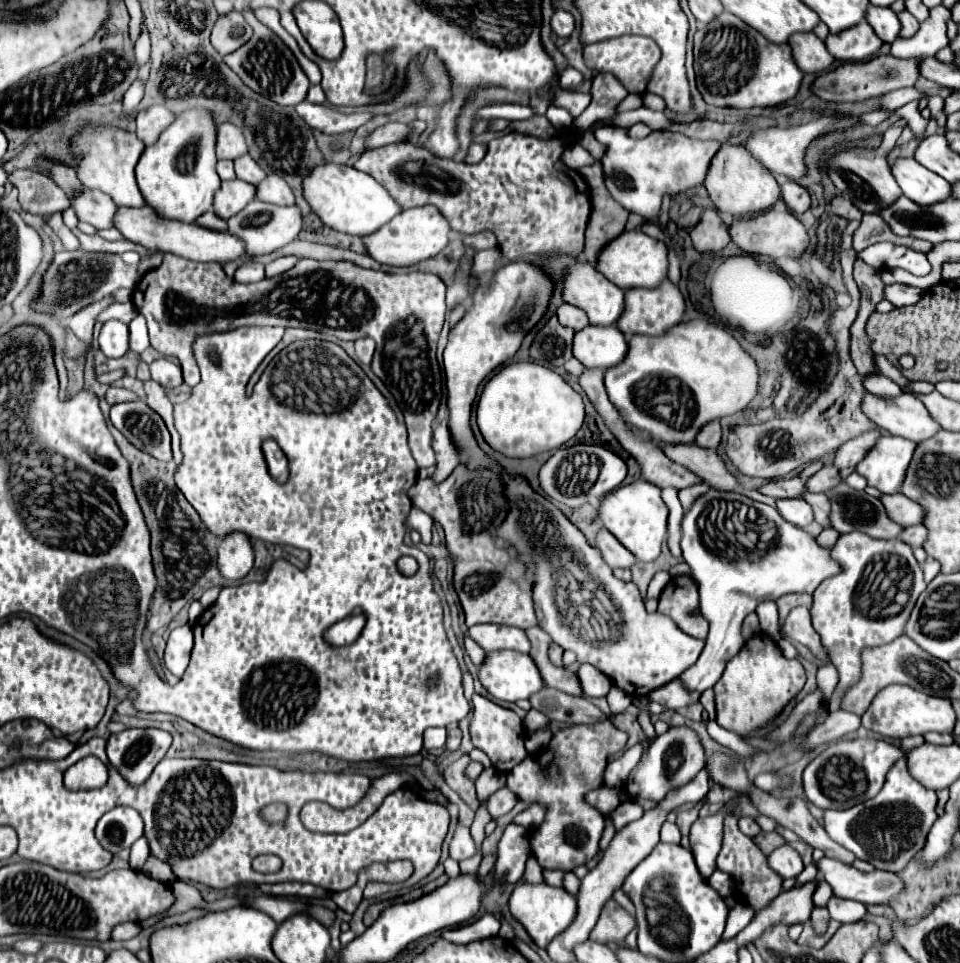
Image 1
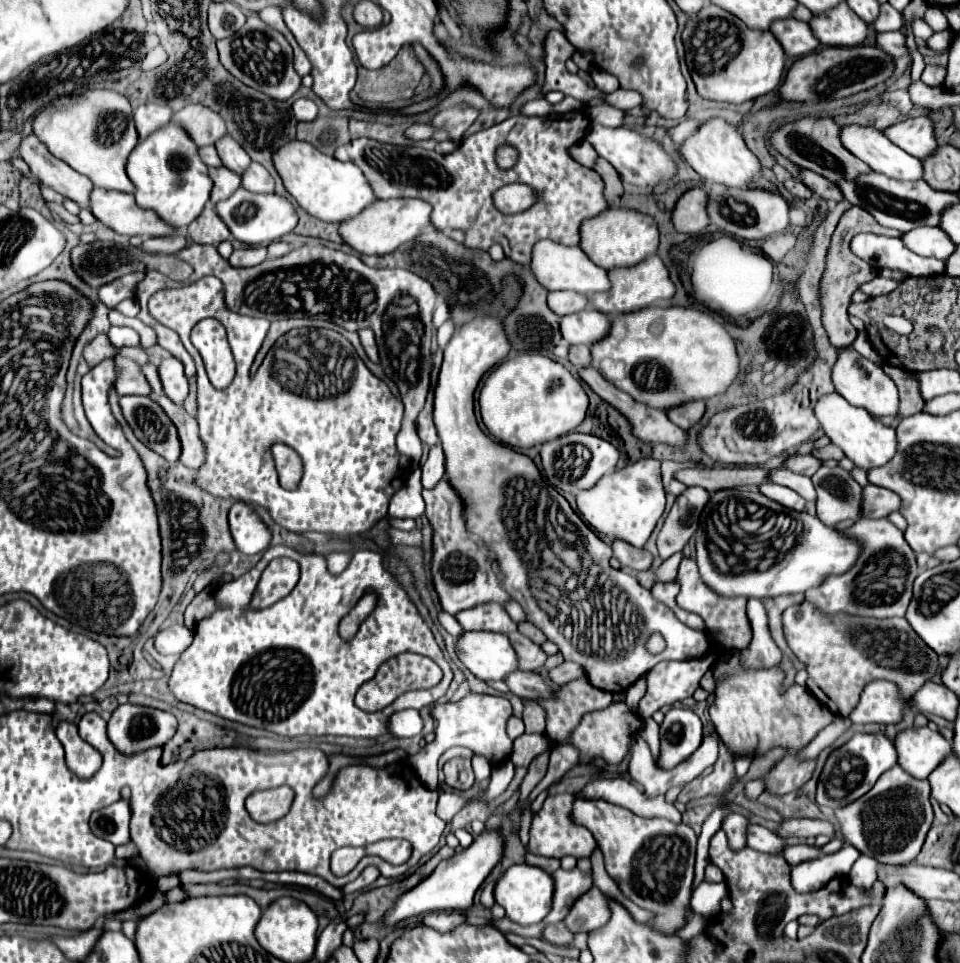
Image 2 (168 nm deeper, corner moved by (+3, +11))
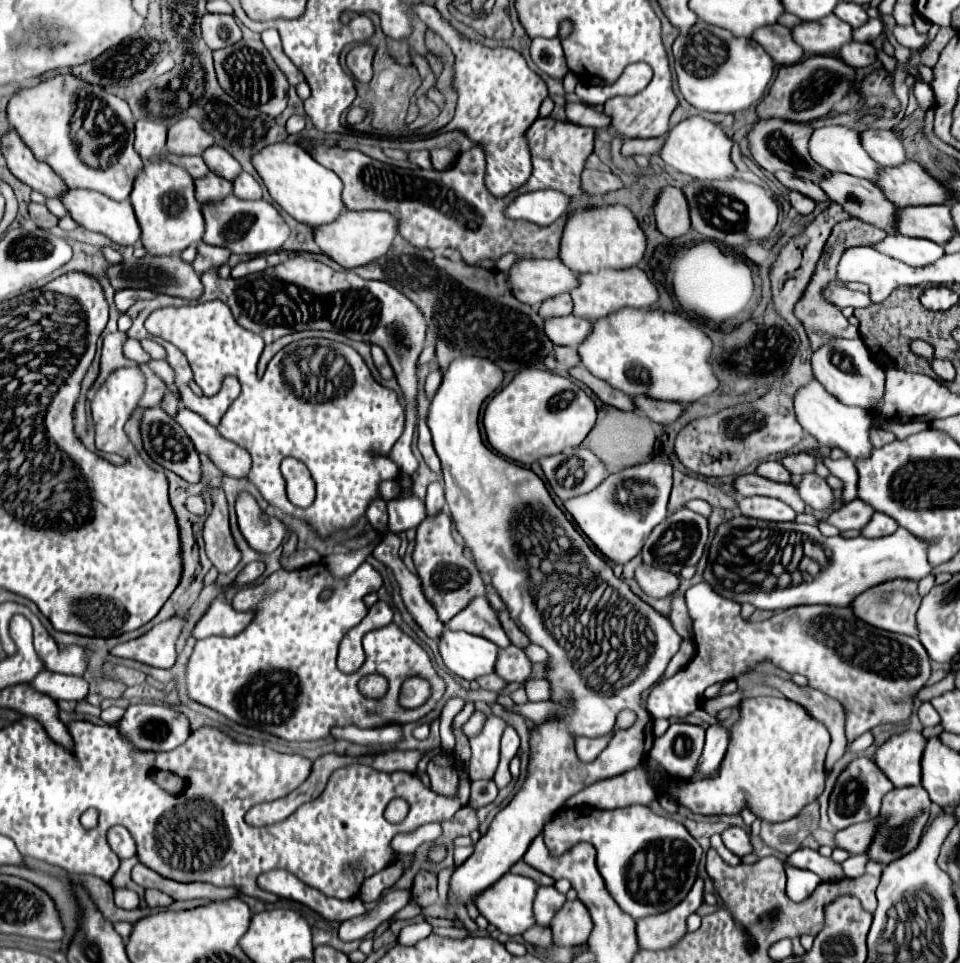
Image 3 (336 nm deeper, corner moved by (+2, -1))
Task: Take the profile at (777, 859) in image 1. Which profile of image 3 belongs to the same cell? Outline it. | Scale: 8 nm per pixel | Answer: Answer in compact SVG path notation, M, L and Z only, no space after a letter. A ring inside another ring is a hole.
M730 826L722 832L722 840L726 844L726 848L730 848L736 856L744 856L744 854L752 854L752 846L750 846L750 836L748 832L744 832L738 826Z

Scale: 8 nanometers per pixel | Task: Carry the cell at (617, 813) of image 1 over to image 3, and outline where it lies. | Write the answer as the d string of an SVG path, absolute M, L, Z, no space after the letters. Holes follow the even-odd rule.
M628 806L616 810L598 810L598 808L562 808L554 818L544 826L544 842L552 856L560 856L568 852L578 842L590 842L596 848L596 864L598 872L604 878L606 890L618 902L618 906L628 912L632 918L644 918L652 914L660 914L680 904L690 892L698 864L702 858L700 844L690 836L690 832L670 816L658 816L648 806Z

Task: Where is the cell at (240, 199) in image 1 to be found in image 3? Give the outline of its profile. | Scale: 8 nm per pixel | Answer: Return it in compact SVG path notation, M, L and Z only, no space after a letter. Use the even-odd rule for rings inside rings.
M208 172L206 176L194 180L194 194L198 202L218 202L232 194L232 182Z

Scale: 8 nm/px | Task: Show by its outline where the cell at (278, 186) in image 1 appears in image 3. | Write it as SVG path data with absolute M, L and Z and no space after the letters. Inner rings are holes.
M242 172L234 180L234 194L242 200L258 200L258 198L262 198L262 188L250 174Z

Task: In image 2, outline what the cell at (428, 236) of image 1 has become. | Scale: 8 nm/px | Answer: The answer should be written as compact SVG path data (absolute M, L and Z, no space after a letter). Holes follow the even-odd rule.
M397 198L397 200L377 200L361 214L339 224L341 238L359 254L389 254L401 244L415 240L425 228L431 226L431 206L421 198Z

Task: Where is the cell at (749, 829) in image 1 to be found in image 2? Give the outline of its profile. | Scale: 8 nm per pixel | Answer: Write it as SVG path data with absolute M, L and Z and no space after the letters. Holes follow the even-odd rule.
M729 814L725 820L723 820L723 830L727 832L727 836L729 836L729 846L733 848L733 850L739 850L739 848L743 848L745 846L745 832L747 832L747 826L749 826L751 822L745 818L745 816L741 816L741 814Z

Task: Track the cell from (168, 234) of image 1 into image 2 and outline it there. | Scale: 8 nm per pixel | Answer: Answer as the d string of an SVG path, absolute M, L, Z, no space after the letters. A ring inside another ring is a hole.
M93 188L91 192L91 212L97 220L101 220L105 226L115 230L117 234L125 236L177 236L179 230L167 222L163 222L153 210L143 210L135 204L133 192L119 192L119 190L103 190Z

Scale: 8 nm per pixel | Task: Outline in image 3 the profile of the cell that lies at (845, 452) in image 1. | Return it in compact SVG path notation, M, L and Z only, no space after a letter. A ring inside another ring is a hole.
M788 454L784 458L780 458L780 464L790 472L790 474L808 474L814 472L816 460L808 454Z

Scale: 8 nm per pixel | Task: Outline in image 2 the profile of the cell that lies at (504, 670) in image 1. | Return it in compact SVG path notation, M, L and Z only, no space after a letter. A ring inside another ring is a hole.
M465 632L457 642L457 654L459 654L459 660L481 680L505 680L505 676L519 670L519 658L507 634Z

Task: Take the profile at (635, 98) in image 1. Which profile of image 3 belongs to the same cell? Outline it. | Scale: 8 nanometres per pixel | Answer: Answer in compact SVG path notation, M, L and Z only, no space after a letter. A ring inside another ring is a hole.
M572 26L561 29L561 35L552 38L552 40L546 40L546 38L534 38L532 44L530 44L530 58L532 62L542 70L546 72L548 76L552 78L564 78L564 74L568 72L568 66L566 66L566 58L564 58L564 52L562 52L562 46L560 46L560 39L563 35L572 32Z

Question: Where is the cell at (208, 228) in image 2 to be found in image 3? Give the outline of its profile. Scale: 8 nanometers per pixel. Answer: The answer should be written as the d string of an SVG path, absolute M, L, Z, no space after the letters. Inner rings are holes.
M200 242L198 244L198 256L196 256L196 260L194 260L192 266L194 266L194 270L198 274L202 274L202 272L208 272L212 268L220 268L222 264L226 264L228 256L230 256L230 252L226 248L208 246L208 244Z

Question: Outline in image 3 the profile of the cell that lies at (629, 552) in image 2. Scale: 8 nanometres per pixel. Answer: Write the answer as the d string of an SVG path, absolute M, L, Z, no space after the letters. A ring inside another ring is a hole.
M642 564L638 570L636 570L636 580L640 584L640 588L648 594L648 596L654 596L654 598L670 598L680 580L676 574L672 572L666 572L662 568L654 568L654 566L646 566Z

